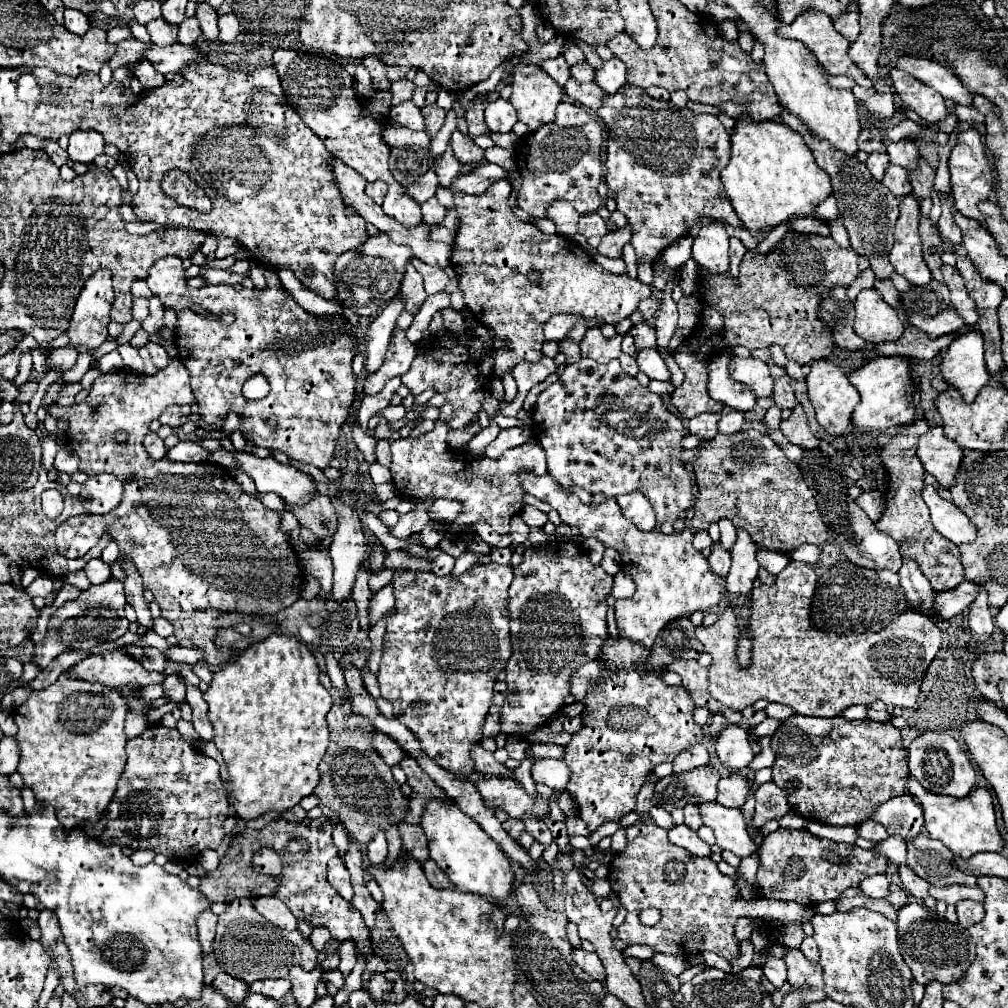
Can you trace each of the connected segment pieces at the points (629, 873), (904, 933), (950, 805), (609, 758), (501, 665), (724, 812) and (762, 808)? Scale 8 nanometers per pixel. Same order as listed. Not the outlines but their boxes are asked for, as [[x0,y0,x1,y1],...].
[[609,819,767,961],[899,903,975,985],[909,779,1003,857],[565,637,703,831],[379,563,513,775],[699,801,759,859],[753,781,791,831]]

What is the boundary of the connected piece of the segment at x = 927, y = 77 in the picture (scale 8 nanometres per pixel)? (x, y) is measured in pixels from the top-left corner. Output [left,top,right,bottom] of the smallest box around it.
[897,57,973,105]

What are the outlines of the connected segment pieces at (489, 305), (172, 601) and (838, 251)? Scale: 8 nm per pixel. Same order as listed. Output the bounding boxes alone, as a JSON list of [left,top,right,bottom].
[[451,179,651,379],[49,359,303,665],[671,233,859,419]]

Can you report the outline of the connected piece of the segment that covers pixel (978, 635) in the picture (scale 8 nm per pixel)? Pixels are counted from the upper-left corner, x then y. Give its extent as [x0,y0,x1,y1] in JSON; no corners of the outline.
[969,585,993,641]

